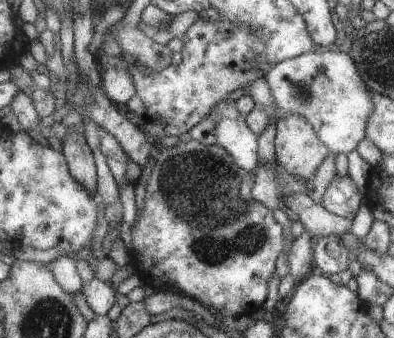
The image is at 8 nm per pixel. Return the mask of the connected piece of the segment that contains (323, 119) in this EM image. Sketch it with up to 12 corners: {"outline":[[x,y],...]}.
{"outline":[[301,53],[264,79],[276,112],[305,117],[332,153],[366,138],[372,94],[348,53]]}

